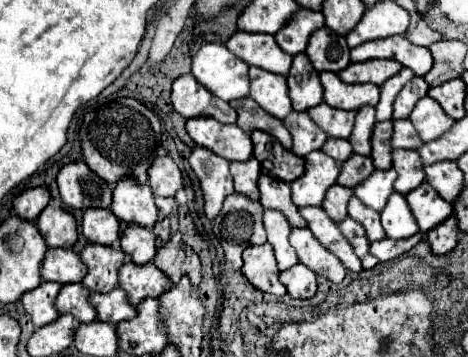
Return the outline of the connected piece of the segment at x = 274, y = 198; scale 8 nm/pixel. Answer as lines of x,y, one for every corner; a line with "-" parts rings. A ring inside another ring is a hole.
259,176
259,190
261,190
261,204
263,208
273,208
285,214
291,226
305,228
305,220
301,218
297,206
291,200
291,188
289,184
281,182
279,178
271,176

